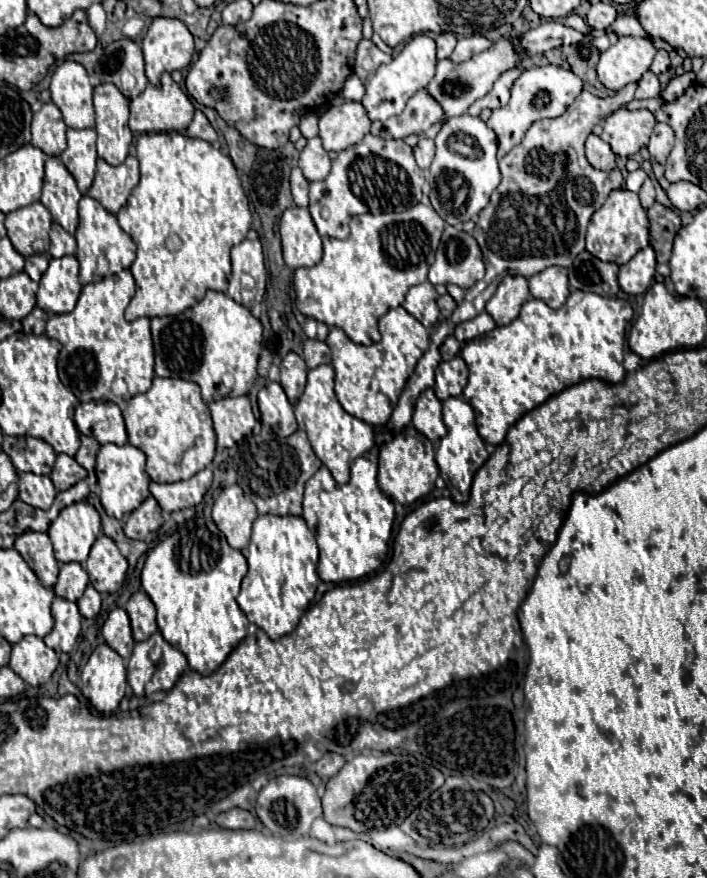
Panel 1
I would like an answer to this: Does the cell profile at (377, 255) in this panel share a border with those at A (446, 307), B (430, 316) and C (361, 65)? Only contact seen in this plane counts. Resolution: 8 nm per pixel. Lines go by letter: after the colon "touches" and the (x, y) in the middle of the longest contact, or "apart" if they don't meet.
A: apart
B: touches (410, 288)
C: apart

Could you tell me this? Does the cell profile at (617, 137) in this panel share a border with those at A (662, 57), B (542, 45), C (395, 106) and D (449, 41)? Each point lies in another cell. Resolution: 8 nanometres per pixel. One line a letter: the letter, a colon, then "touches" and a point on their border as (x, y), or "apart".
A: apart
B: apart
C: apart
D: apart

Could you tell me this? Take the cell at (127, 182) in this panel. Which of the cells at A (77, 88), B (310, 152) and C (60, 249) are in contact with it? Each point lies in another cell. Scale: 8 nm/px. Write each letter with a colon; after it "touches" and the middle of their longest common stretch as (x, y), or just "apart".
A: apart
B: apart
C: apart

